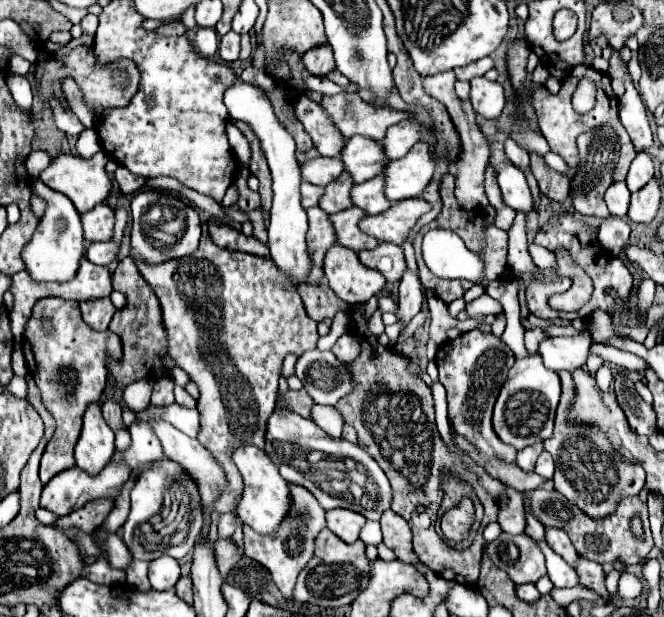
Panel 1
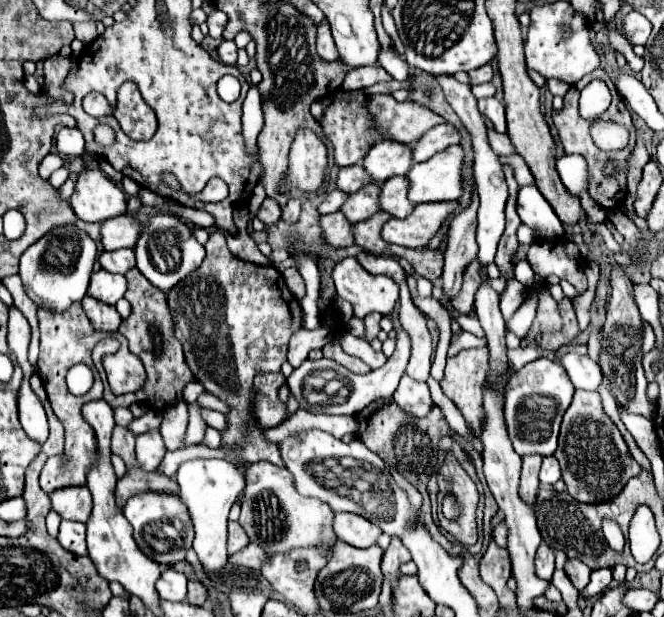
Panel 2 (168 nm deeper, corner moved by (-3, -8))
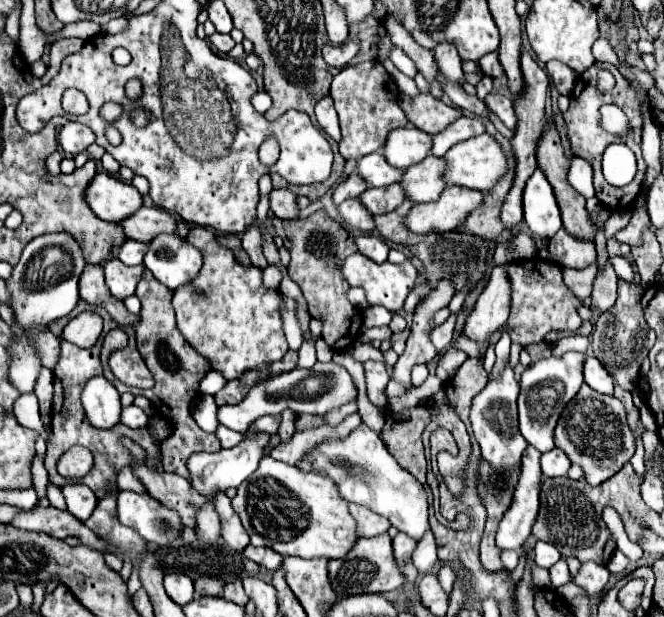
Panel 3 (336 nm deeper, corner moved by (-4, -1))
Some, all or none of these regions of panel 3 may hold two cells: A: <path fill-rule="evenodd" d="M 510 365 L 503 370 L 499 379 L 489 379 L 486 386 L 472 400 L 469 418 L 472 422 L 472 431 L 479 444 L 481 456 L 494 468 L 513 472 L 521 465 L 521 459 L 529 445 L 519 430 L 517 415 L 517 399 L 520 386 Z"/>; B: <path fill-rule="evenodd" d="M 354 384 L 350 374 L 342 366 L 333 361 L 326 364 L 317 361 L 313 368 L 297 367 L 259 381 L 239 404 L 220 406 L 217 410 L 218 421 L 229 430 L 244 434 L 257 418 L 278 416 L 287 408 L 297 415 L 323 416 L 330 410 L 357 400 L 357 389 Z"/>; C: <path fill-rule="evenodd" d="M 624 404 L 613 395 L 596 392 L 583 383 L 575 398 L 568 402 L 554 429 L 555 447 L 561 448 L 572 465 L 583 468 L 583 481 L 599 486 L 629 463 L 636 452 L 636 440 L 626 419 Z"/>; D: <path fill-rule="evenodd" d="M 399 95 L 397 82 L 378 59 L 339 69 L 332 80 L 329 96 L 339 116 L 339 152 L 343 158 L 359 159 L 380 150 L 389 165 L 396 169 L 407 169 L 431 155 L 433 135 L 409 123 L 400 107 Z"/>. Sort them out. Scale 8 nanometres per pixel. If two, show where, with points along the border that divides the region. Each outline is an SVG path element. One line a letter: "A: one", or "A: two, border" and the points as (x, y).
A: one
B: one
C: one
D: two, border (409, 124), (394, 129), (386, 137), (380, 150)

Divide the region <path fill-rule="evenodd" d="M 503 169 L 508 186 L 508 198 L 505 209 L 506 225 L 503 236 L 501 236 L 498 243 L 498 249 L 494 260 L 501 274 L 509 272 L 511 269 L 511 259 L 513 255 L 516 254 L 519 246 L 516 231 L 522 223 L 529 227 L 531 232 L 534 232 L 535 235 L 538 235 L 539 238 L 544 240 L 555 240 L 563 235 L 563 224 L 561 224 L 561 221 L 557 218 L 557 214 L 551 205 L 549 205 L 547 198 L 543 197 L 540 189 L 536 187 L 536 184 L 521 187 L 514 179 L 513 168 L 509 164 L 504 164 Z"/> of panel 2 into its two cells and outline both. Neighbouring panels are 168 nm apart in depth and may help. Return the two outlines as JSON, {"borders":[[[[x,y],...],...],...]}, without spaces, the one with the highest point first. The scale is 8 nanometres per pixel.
{"borders":[[[[504,164],[503,169],[508,186],[508,198],[505,209],[506,225],[503,236],[501,236],[498,243],[498,249],[494,260],[501,274],[509,272],[511,269],[511,259],[513,255],[516,254],[519,246],[516,231],[522,224],[516,211],[517,194],[520,186],[514,179],[513,168],[509,164]]],[[[536,184],[519,187],[516,211],[521,222],[539,238],[555,240],[562,237],[563,224]]]]}

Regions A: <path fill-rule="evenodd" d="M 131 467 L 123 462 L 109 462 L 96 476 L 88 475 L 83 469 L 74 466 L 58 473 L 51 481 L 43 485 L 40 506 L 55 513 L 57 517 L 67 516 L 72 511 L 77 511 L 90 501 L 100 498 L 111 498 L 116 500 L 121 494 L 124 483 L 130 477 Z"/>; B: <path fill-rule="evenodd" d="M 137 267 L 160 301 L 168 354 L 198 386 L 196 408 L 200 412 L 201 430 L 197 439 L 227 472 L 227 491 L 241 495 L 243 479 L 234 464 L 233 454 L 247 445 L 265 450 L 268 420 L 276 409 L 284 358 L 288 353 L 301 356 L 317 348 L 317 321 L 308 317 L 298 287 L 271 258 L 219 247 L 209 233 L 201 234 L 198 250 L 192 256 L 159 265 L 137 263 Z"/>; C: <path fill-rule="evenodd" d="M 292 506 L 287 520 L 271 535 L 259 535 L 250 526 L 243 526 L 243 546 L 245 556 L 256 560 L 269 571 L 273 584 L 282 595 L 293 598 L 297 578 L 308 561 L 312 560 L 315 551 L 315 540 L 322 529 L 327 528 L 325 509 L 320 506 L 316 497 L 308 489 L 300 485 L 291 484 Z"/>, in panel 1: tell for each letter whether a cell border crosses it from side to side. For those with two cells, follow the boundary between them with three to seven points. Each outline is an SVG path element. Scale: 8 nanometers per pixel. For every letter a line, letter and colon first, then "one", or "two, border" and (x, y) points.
A: one
B: one
C: one

